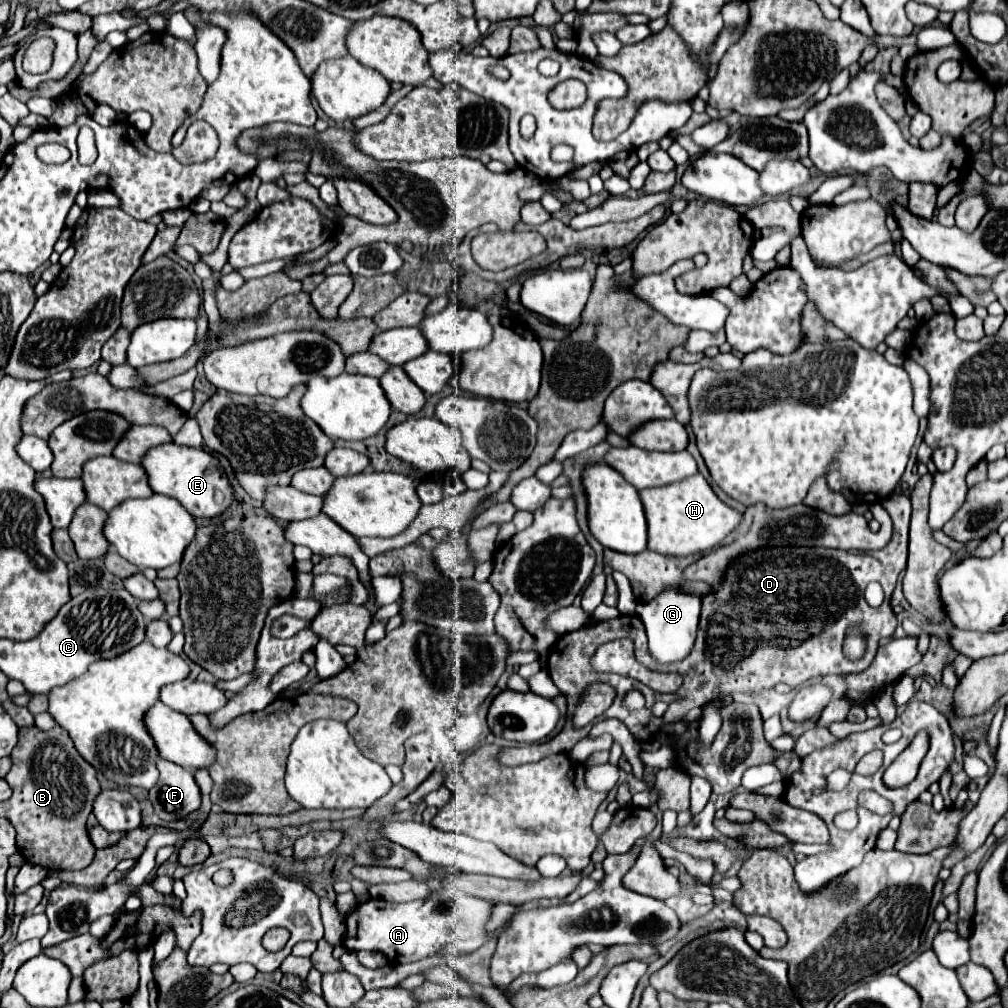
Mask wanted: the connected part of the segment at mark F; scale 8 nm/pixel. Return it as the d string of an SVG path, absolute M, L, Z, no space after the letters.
M159 759L155 767L159 771L159 781L149 789L149 801L155 807L155 815L163 821L177 821L197 811L201 793L193 773L163 759Z

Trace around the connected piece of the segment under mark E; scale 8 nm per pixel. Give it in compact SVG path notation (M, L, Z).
M163 443L149 449L139 465L147 471L147 485L153 493L177 499L193 517L217 517L233 501L231 483L219 469L219 461L203 449Z

